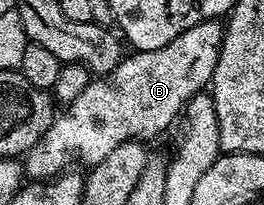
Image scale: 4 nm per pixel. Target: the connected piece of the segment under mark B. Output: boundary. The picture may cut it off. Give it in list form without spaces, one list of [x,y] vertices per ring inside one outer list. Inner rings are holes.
[[[222,19],[197,22],[197,26],[189,26],[185,34],[177,34],[177,38],[173,38],[169,46],[161,46],[161,50],[132,51],[124,55],[110,74],[92,79],[91,84],[85,86],[81,94],[77,94],[74,102],[66,105],[56,115],[49,130],[45,130],[42,138],[25,153],[26,175],[35,182],[56,179],[76,166],[83,166],[79,164],[90,166],[101,162],[101,158],[109,158],[109,153],[117,150],[117,146],[125,142],[150,141],[150,136],[165,131],[174,120],[176,123],[189,101],[210,85],[211,75],[217,66],[217,58],[221,54],[224,27]]]

